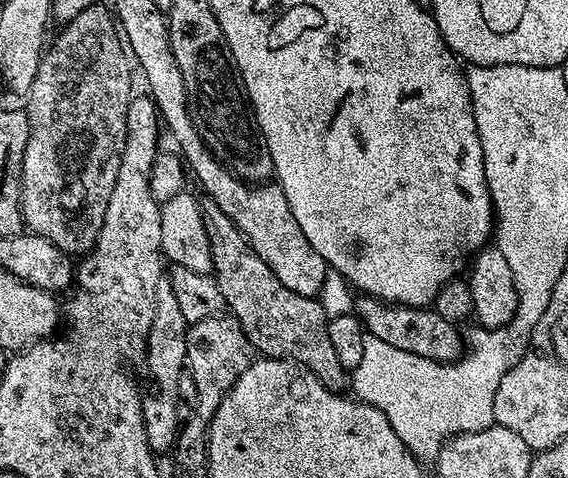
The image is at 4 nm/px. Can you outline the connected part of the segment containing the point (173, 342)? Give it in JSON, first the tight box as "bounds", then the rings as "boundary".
{"bounds":[142,280,189,452],"boundary":[[[161,280],[156,292],[154,320],[150,324],[150,332],[146,339],[146,363],[148,362],[148,374],[152,377],[152,386],[156,389],[156,398],[145,397],[142,401],[146,440],[148,447],[154,452],[171,451],[175,447],[178,431],[182,425],[182,414],[180,418],[182,395],[178,390],[178,379],[188,360],[186,336],[189,325],[186,316],[182,316],[178,308],[178,300],[174,300],[171,281]]]}

